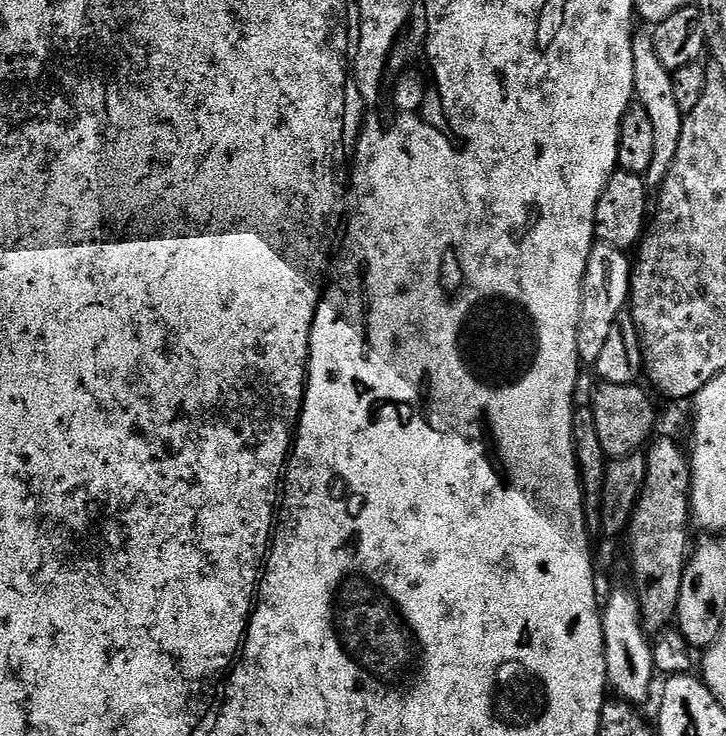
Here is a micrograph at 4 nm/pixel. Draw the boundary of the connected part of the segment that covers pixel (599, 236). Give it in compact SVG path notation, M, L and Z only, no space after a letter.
M617 170L608 179L608 184L600 195L596 207L596 240L599 243L593 247L588 259L580 307L578 354L581 361L594 362L598 354L602 354L602 346L606 346L606 337L610 334L610 326L614 326L618 314L625 311L629 303L633 265L630 260L628 264L627 258L616 248L635 249L639 245L650 216L648 193L650 188L643 175Z

